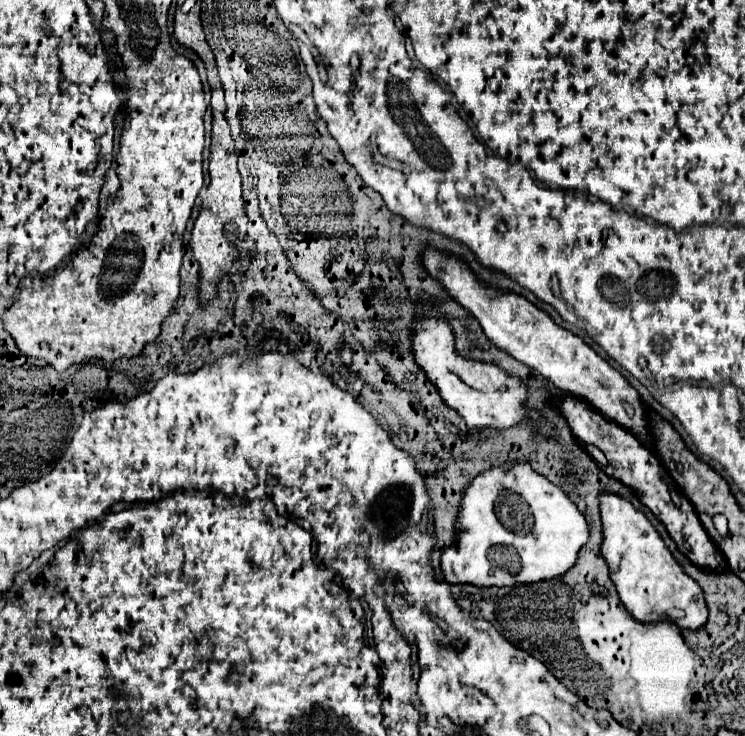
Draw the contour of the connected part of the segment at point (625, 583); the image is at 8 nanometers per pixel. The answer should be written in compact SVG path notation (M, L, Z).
M608 492L600 494L600 510L604 526L602 554L610 566L610 578L614 580L626 610L644 624L668 620L670 610L682 610L684 630L704 628L708 620L708 606L702 588L682 570L648 518L634 510L628 500Z

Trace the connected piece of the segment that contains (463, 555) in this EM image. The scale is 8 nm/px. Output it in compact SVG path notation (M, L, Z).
M510 464L492 468L478 478L472 480L472 484L466 488L466 494L462 498L462 520L466 520L466 526L462 526L460 542L456 548L450 548L444 552L442 566L446 582L450 584L472 584L478 588L490 588L490 586L514 586L518 584L534 584L542 580L554 580L564 576L578 558L580 548L588 542L590 530L582 516L582 512L568 500L568 496L548 482L544 476L532 470L530 464Z

